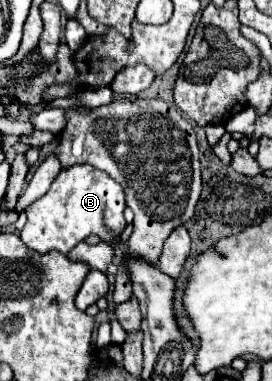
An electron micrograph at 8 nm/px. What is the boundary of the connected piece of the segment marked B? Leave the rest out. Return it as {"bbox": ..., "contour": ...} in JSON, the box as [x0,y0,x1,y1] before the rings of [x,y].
{"bbox":[20,164,126,254],"contour":[[[82,164],[72,168],[62,168],[60,174],[54,178],[50,190],[26,208],[26,226],[20,232],[22,242],[36,252],[50,252],[58,250],[68,254],[78,242],[96,234],[102,242],[116,246],[120,240],[122,230],[126,228],[124,220],[124,190],[106,172]]]}

